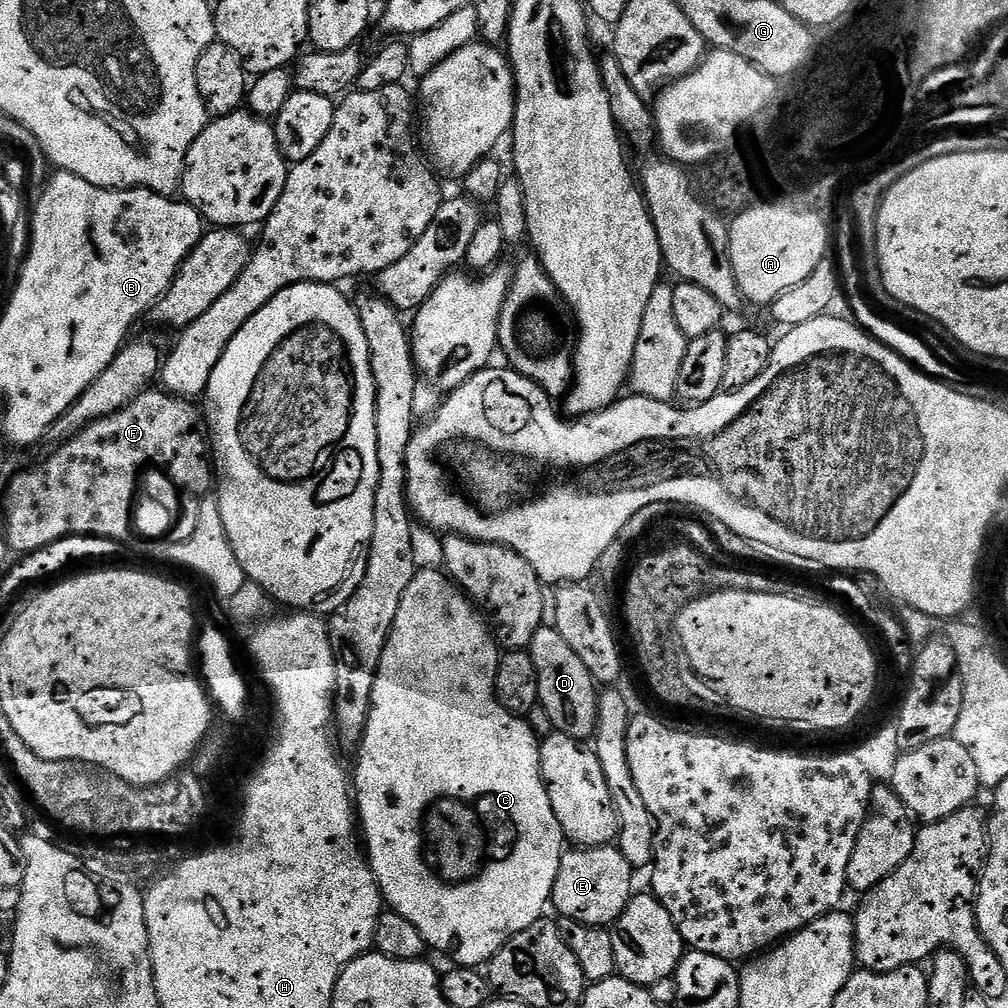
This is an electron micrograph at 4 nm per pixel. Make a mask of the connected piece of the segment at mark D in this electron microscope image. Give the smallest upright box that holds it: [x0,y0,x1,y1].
[530,626,598,742]

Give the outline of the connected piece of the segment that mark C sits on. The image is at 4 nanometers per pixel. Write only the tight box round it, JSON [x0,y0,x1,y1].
[354,567,566,968]

